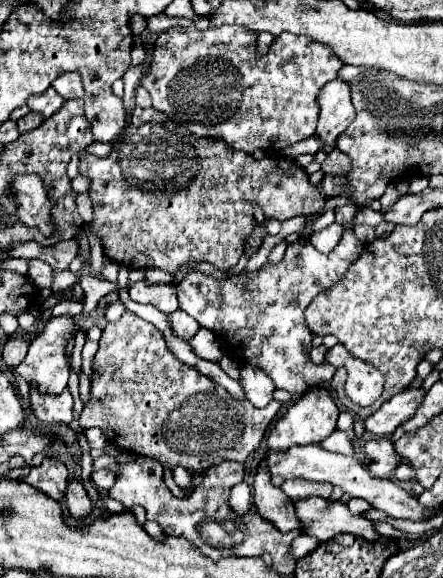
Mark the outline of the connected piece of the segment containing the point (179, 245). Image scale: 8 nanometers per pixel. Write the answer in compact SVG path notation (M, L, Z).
M136 106L132 110L132 118L130 118L128 128L114 138L112 152L106 158L98 158L98 156L92 156L92 154L82 154L80 156L80 164L78 164L78 172L84 178L88 178L88 182L90 182L88 194L92 198L92 202L94 202L94 222L92 222L92 226L94 226L94 230L98 230L98 236L102 240L106 256L116 260L118 264L124 264L124 266L130 266L130 268L142 268L142 270L146 270L146 268L160 268L160 270L164 270L164 272L168 272L172 276L180 270L182 264L188 264L188 262L210 262L210 264L214 264L222 272L228 272L232 266L236 266L240 256L242 256L244 238L254 228L252 208L256 204L264 210L266 216L278 218L280 222L288 220L288 218L294 218L294 216L316 214L326 204L324 194L316 186L312 186L308 182L306 172L294 160L290 160L290 158L262 158L262 160L254 160L252 156L248 156L244 152L238 152L238 150L232 150L228 146L222 146L222 142L218 144L218 140L196 138L194 134L190 134L188 130L182 130L182 126L178 126L176 122L166 118L166 114L162 114L162 112L154 110L154 108L140 108L140 106Z

